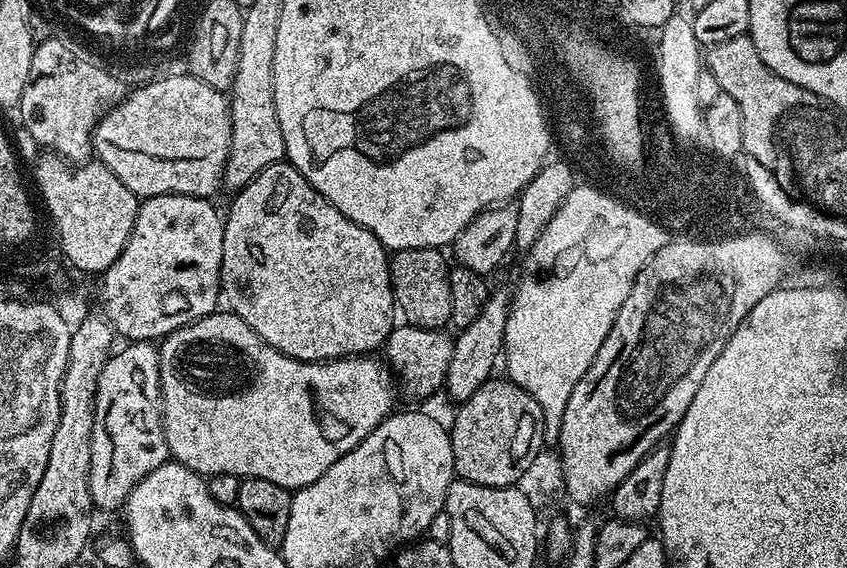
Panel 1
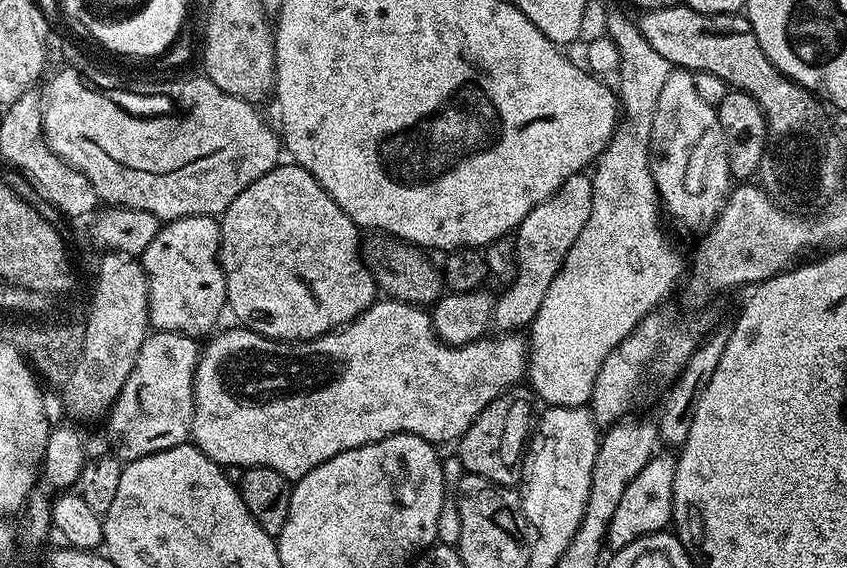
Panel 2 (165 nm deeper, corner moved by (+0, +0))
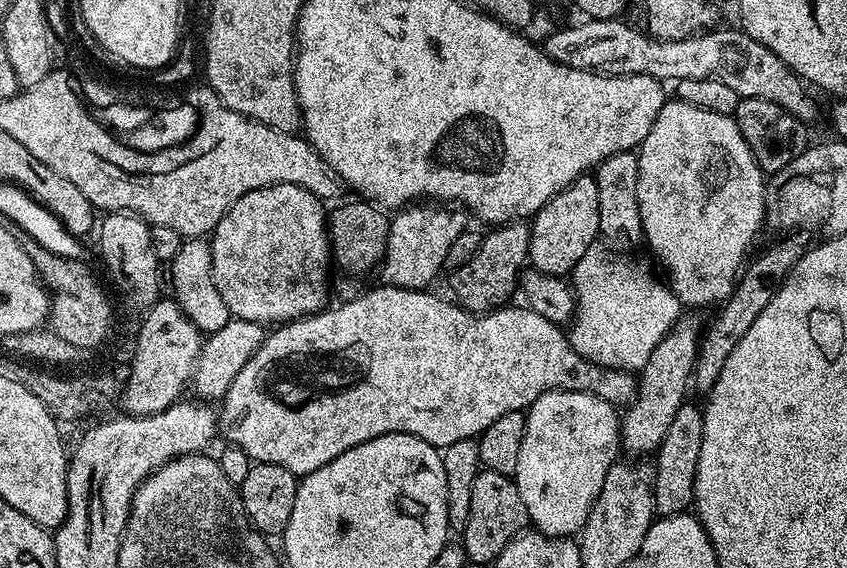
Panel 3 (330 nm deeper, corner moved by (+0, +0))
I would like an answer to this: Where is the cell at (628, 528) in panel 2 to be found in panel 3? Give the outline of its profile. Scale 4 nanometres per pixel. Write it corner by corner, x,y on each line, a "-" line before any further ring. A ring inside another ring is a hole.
685,402
678,414
674,414
674,422
670,422
666,438
662,438
659,448
654,453
653,502
655,511
661,517
679,516
693,507
694,474
698,470
698,454
702,451
703,421
701,405

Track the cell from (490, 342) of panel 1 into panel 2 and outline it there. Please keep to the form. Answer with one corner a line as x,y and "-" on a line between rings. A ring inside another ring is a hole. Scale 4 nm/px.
591,175
571,176
566,178
566,182
562,182
555,194
534,206
530,214
526,214
514,233
516,277
505,287
508,289
504,293
496,296
492,323
497,333
516,334
531,325
532,319
538,314
538,306
542,306
542,298
546,298
546,290
550,290
550,282
554,282
562,262
566,262
566,254
570,254
570,246
578,242
582,226
586,226
590,218
593,198

